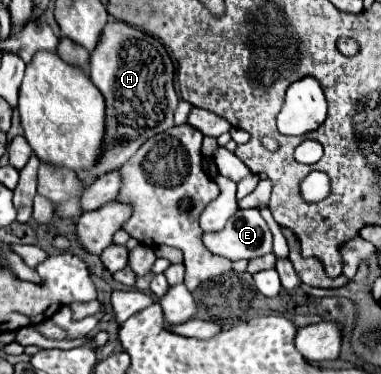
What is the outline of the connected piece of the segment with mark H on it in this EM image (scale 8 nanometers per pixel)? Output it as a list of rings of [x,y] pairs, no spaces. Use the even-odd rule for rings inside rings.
[[[111,21],[105,27],[101,43],[91,53],[89,77],[107,101],[107,137],[99,165],[91,173],[77,173],[81,181],[87,181],[89,175],[95,179],[125,165],[149,137],[173,127],[173,113],[179,103],[173,87],[175,67],[167,49],[149,33],[123,21]]]

